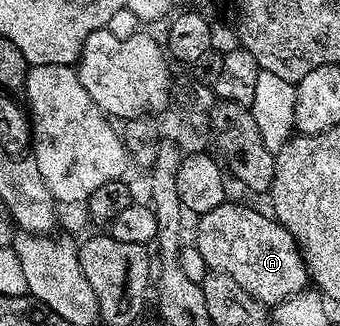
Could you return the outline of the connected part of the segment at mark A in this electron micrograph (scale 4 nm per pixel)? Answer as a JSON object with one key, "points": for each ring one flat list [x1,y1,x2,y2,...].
{"points":[[226,202,215,206,215,210,207,210,207,214,196,217,197,223,197,252,206,265,206,269,215,272,226,272,247,294,251,294,256,300,260,300,266,306,276,306,288,296,296,292,304,292,310,287,309,271,305,268,305,260,301,256,301,250,297,247,295,238,272,215,264,216,245,204,232,204]]}

